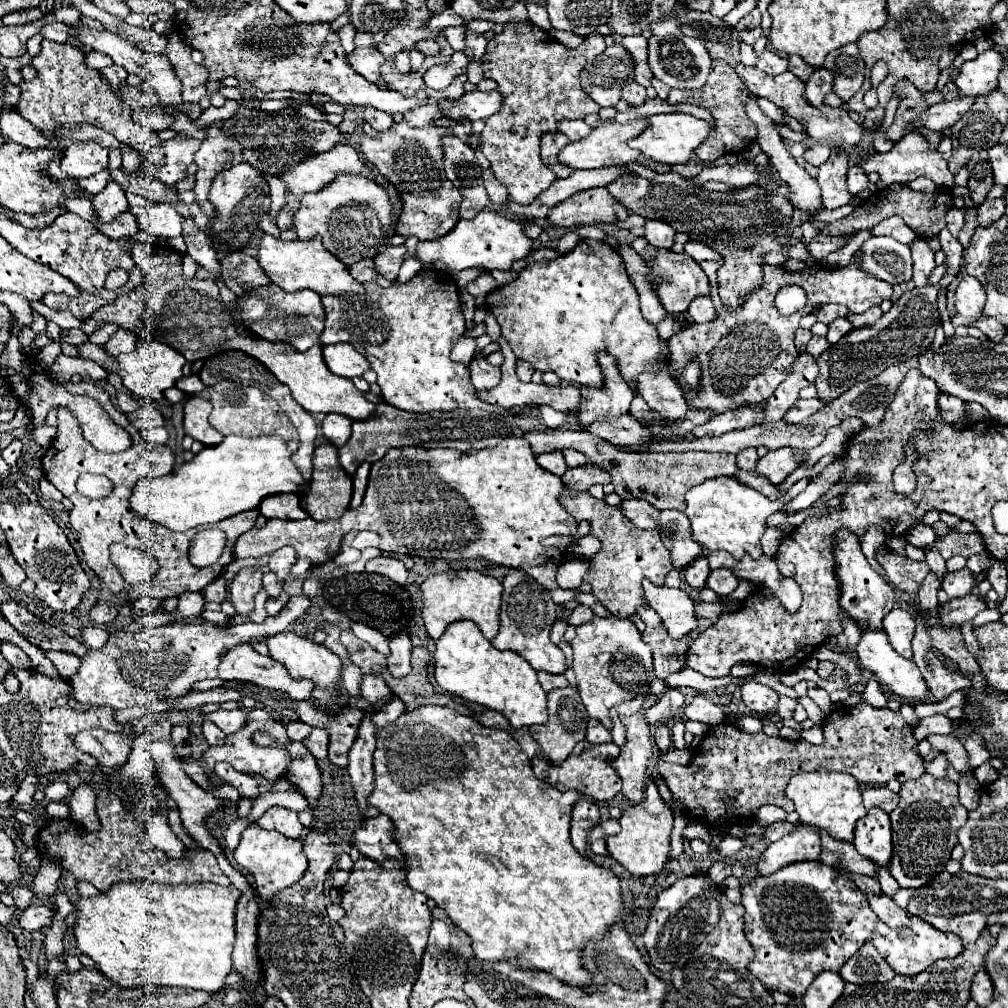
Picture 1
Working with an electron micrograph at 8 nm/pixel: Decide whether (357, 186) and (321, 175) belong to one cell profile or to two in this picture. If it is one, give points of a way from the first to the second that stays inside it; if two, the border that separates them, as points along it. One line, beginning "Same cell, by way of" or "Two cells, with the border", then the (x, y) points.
Two cells, with the border (304, 197), (308, 193), (323, 191), (329, 184), (332, 184), (332, 181), (336, 180), (336, 177), (343, 174), (364, 176), (369, 180), (374, 180)

